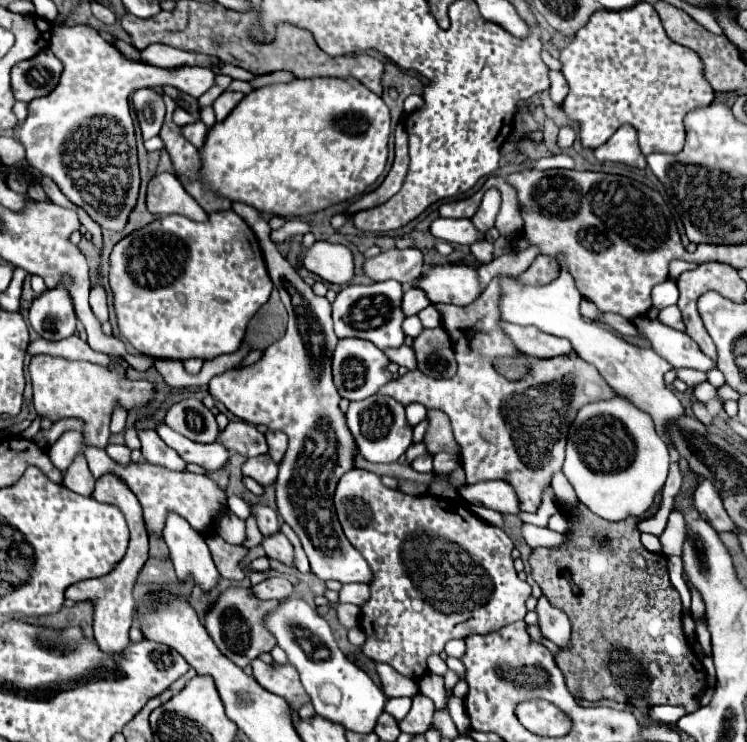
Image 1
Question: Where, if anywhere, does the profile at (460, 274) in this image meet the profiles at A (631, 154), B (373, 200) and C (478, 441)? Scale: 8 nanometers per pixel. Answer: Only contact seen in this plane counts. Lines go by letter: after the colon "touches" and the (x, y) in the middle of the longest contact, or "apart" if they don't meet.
A: apart
B: apart
C: touches (458, 305)

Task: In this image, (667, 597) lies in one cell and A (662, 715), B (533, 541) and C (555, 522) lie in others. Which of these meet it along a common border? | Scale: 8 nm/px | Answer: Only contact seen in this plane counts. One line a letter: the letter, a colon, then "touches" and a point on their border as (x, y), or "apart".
A: touches (672, 705)
B: touches (553, 546)
C: touches (566, 519)

